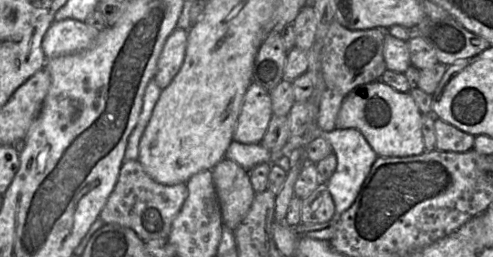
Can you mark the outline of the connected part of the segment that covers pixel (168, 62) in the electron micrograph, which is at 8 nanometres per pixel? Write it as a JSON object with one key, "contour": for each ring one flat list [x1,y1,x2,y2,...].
{"contour":[[176,28,165,42,153,80,166,89,180,71,186,53,188,30]]}

